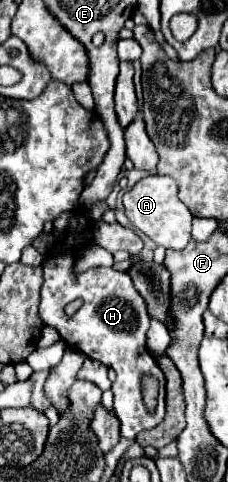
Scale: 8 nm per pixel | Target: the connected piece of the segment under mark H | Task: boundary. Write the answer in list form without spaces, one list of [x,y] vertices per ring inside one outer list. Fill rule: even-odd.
[[[80,209],[72,211],[70,223],[66,227],[66,237],[54,245],[51,254],[56,255],[49,255],[42,265],[44,283],[40,289],[40,319],[46,325],[54,327],[68,347],[78,349],[86,353],[90,359],[96,359],[102,365],[112,367],[116,371],[116,380],[112,383],[113,409],[120,419],[122,437],[134,439],[140,431],[154,429],[158,423],[162,423],[166,413],[166,379],[156,359],[146,349],[146,331],[150,319],[148,319],[146,303],[140,297],[140,293],[134,289],[130,275],[116,271],[112,267],[96,267],[84,273],[74,273],[76,256],[73,255],[72,249],[76,248],[76,255],[87,246],[85,233],[90,229],[92,225],[88,215]],[[74,299],[84,299],[84,303],[72,317],[68,317],[64,307]],[[142,373],[150,373],[160,381],[158,407],[154,415],[148,415],[142,403],[142,389],[140,389]]]

